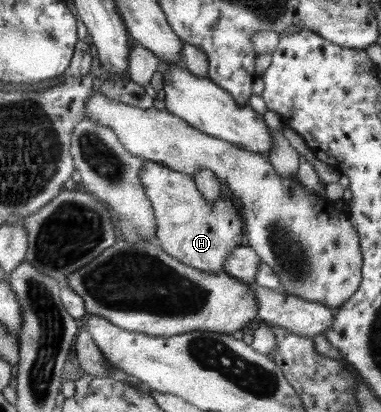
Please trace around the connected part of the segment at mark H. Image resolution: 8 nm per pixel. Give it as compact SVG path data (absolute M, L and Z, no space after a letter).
M145 160L139 177L153 206L157 222L156 243L160 249L184 265L212 274L221 272L225 261L229 261L233 251L241 247L245 234L237 201L220 197L215 203L208 203L197 189L193 176L156 161Z

